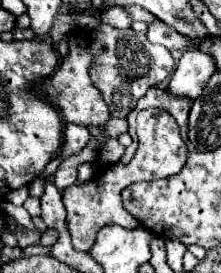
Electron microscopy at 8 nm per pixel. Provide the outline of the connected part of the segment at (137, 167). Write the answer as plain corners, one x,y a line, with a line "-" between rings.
156,108
138,112
136,134
138,134
138,150
130,164
123,165
120,162
112,164
112,166
104,168
102,172
98,172
90,182
86,182
82,186
72,184
70,188
64,190
64,206
68,212
70,236
72,236
72,244
76,250
88,252
88,248
92,248
92,244
96,242
96,234
102,226
118,224
128,230
134,230
140,226
138,220
134,220
130,216
130,212
124,210
124,206
118,206
118,194
122,188
138,181
168,178
182,170
182,166
186,162
186,144
180,138
176,120
172,116
168,116
168,112
160,112

